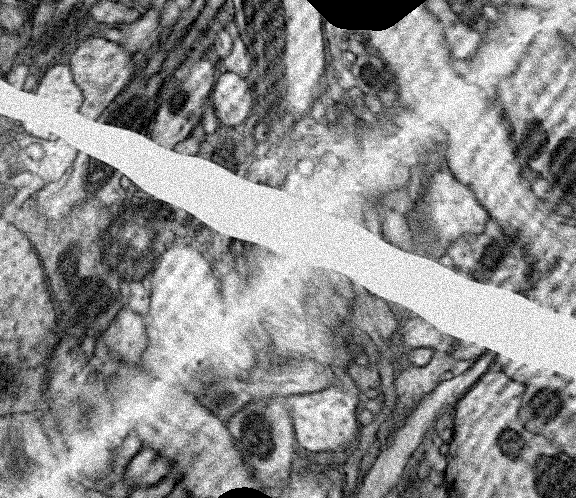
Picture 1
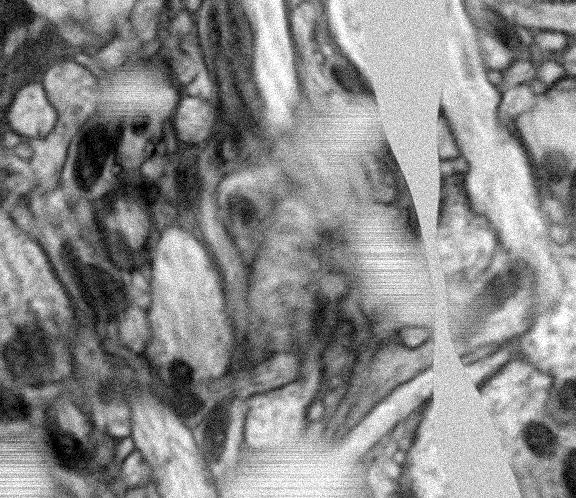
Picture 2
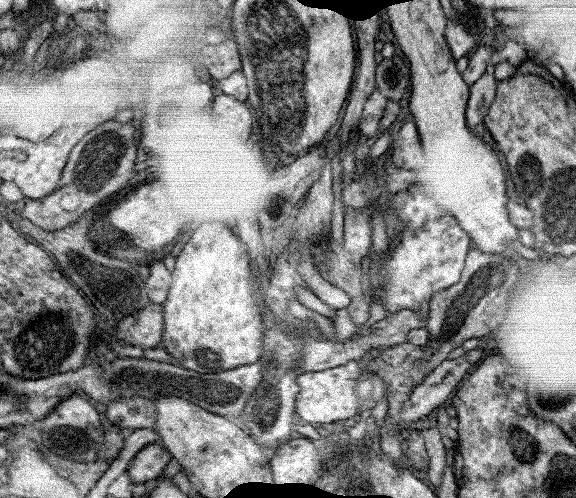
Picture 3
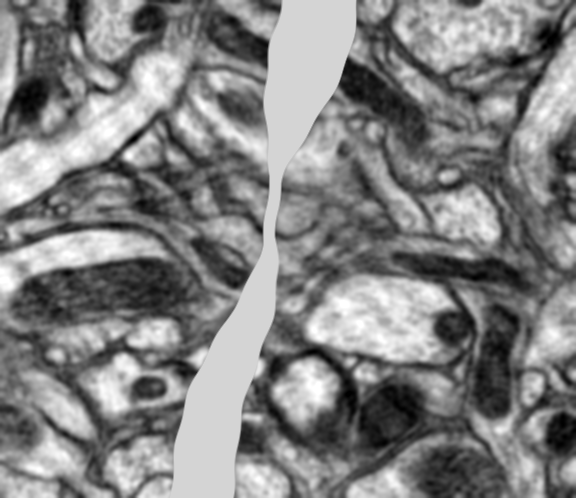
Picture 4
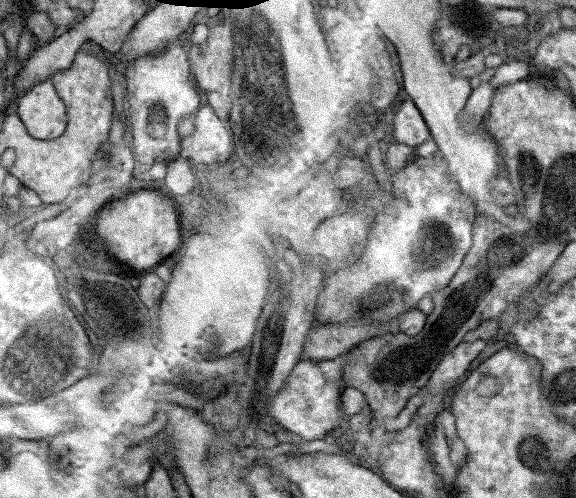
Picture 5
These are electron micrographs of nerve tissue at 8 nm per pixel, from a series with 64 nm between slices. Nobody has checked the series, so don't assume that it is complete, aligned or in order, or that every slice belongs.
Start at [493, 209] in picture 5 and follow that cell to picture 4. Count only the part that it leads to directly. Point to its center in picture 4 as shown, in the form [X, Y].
[196, 22]

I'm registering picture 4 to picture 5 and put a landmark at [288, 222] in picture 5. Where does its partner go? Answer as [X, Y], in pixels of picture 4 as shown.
[287, 261]

